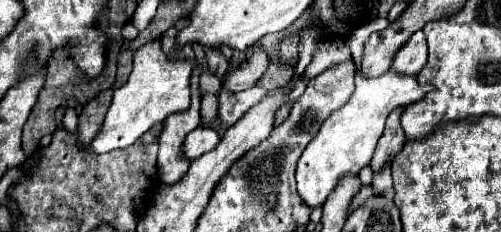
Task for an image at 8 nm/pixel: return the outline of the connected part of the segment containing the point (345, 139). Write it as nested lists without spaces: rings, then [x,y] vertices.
[[[387,70],[377,78],[355,78],[355,90],[345,106],[335,110],[319,128],[315,138],[303,150],[297,164],[297,192],[309,208],[319,208],[325,204],[327,196],[335,190],[345,174],[357,176],[363,166],[369,166],[371,156],[379,138],[383,136],[385,120],[391,110],[421,100],[431,92],[431,84],[419,84],[417,76],[399,74]]]

